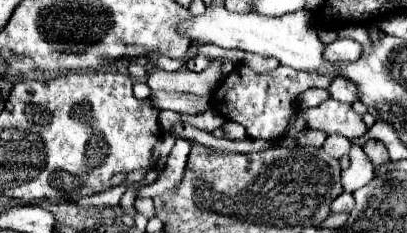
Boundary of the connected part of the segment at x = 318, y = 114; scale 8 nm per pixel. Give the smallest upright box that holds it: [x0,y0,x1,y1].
[305,98,367,140]

